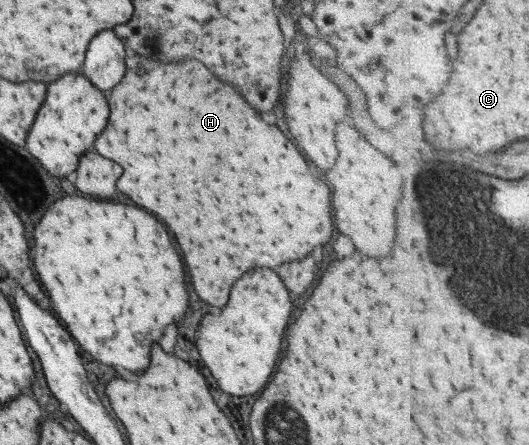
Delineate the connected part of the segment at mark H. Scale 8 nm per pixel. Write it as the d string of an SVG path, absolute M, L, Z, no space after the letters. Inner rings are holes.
M137 54L127 56L125 58L123 80L119 84L115 84L115 88L111 88L107 102L109 102L109 120L105 124L105 130L101 130L101 134L93 142L95 152L101 154L103 158L109 158L109 160L117 162L123 168L121 176L115 182L117 190L123 192L137 206L143 206L149 212L153 212L175 234L175 240L177 240L177 246L181 250L183 264L185 264L185 270L187 270L187 280L191 282L195 294L203 302L221 308L227 302L229 286L245 270L255 268L255 266L273 268L273 266L279 266L283 262L299 260L305 254L309 254L309 250L313 246L323 244L323 242L329 240L331 230L333 230L333 226L331 226L331 206L329 206L329 188L309 172L303 156L297 152L297 148L275 126L261 122L261 118L255 114L255 110L251 110L243 102L243 98L227 82L219 82L217 78L213 78L213 74L209 74L207 68L203 64L199 64L197 60L157 62L157 60L149 60L145 56L137 56ZM197 202L201 202L203 208L205 208L201 218L197 216Z

